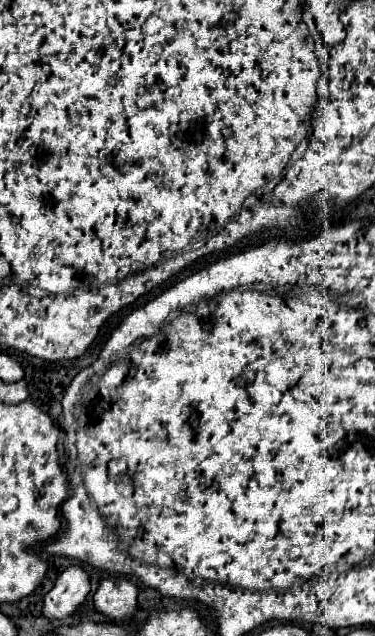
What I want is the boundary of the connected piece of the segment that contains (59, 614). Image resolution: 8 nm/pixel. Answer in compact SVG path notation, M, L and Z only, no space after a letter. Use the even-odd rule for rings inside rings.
M71 566L57 578L55 586L47 592L41 614L47 620L63 620L77 612L77 608L85 602L89 590L91 586L87 572L79 566Z

